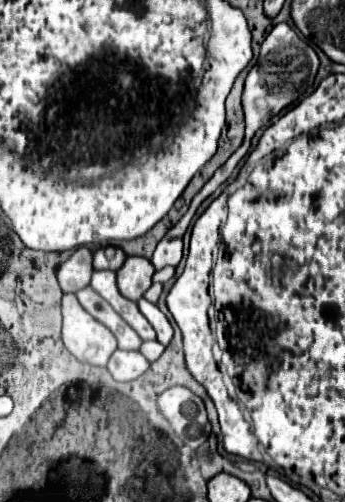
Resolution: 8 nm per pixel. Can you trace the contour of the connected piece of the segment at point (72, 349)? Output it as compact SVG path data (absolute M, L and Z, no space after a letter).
M65 293L61 299L63 311L63 343L67 351L89 365L107 365L111 353L117 349L113 333L95 321L77 301L73 293Z

